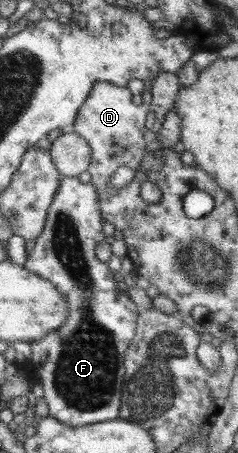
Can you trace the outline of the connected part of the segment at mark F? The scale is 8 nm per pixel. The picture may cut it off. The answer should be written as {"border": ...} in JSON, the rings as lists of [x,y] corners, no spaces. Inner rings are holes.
{"border":[[[65,176],[49,211],[46,229],[24,265],[55,283],[69,303],[67,322],[43,340],[31,343],[32,358],[21,364],[20,371],[43,386],[50,416],[70,427],[122,418],[126,359],[137,337],[142,312],[122,290],[125,273],[113,271],[108,262],[97,257],[99,243],[110,240],[99,197],[93,183]]]}

